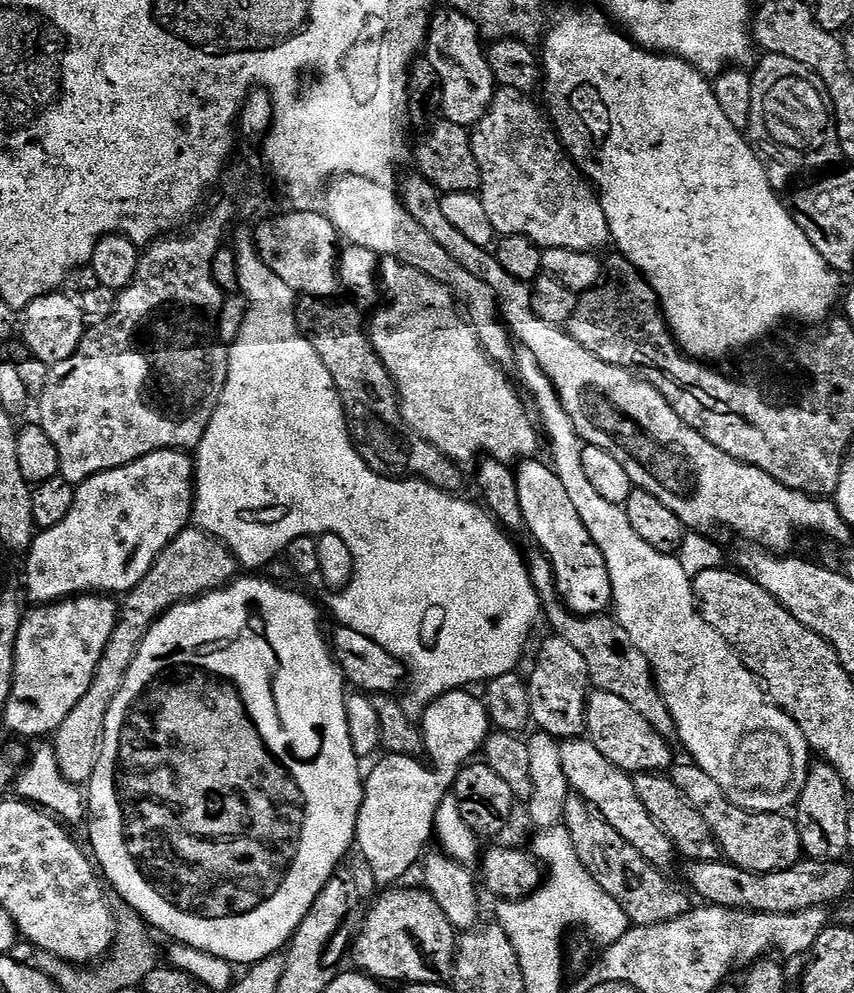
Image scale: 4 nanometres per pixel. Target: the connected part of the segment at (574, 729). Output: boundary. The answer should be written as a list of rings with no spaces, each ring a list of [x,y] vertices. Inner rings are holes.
[[[548,634],[548,637],[540,644],[536,652],[536,665],[532,673],[527,673],[526,683],[528,685],[528,697],[530,698],[531,723],[541,732],[548,736],[555,736],[557,741],[563,742],[573,738],[580,738],[585,735],[584,710],[588,703],[589,689],[586,687],[586,662],[570,642],[566,642],[561,636]]]

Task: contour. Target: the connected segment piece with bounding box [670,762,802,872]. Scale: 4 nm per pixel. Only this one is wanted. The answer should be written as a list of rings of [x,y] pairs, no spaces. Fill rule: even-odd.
[[[691,762],[677,763],[671,769],[670,779],[678,790],[706,818],[706,826],[714,834],[719,844],[723,859],[729,864],[738,866],[747,872],[777,872],[789,868],[792,864],[799,864],[802,859],[802,849],[795,819],[779,812],[747,812],[734,806],[722,794],[718,782],[710,778],[700,767]]]

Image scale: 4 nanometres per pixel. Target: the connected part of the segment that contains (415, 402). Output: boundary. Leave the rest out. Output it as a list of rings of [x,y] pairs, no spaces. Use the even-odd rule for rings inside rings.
[[[384,258],[379,261],[378,280],[384,283],[384,292],[389,296],[388,305],[385,308],[380,308],[372,316],[372,325],[367,325],[367,341],[372,345],[373,351],[376,352],[380,361],[384,364],[389,375],[392,376],[392,381],[396,386],[396,395],[400,404],[400,416],[405,424],[422,437],[426,442],[430,442],[430,446],[434,446],[445,458],[455,462],[457,465],[471,465],[473,461],[480,457],[488,457],[494,460],[502,460],[505,462],[523,462],[529,458],[535,457],[536,452],[536,436],[538,440],[538,430],[528,418],[527,412],[524,410],[524,404],[519,400],[517,394],[512,390],[511,384],[499,372],[494,361],[484,352],[483,346],[479,342],[473,332],[473,327],[467,319],[455,316],[456,304],[453,293],[440,285],[434,278],[427,277],[426,274],[420,273],[416,269],[412,269],[408,265],[404,265],[401,261]]]

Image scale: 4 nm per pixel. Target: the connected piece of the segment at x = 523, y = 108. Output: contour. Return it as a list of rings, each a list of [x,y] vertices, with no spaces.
[[[507,90],[497,91],[492,97],[488,112],[471,129],[470,137],[480,171],[478,195],[496,234],[525,236],[542,250],[561,248],[595,253],[600,250],[596,248],[609,243],[608,223],[600,205],[600,197],[571,156],[564,151],[564,146],[545,113],[541,109],[539,112],[528,98],[521,98],[517,93]]]

